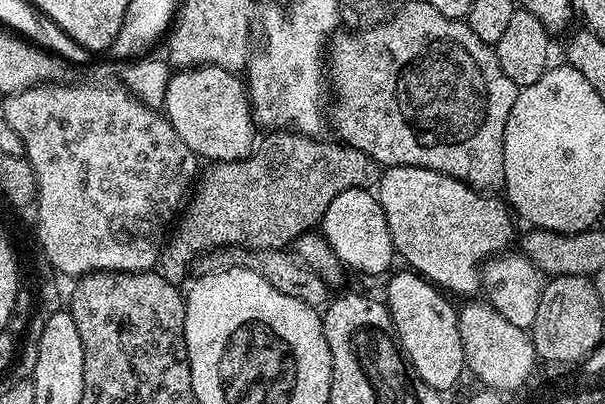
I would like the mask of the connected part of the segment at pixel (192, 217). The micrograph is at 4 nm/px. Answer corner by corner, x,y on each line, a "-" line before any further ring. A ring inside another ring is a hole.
269,131
266,134
262,141
260,138
256,142
253,152
248,157
238,161
214,161
208,166
209,170
206,173
204,170
200,174
199,180
196,182
195,188
192,190
191,196
188,198
187,204
184,206
183,212
172,230
171,236
164,246
163,256
159,262
161,276
166,277
173,285
180,286
182,284
181,280
188,275
189,269
191,273
194,268
195,259
203,256
204,253
213,252
214,249
224,249
230,245
237,245
240,249
289,249
300,239
302,233
316,230
324,222
327,207
333,202
335,195
343,195
343,191
351,191
352,189
373,191
381,184
383,167
375,159
371,159
371,155
367,155
367,151
359,151
359,147
351,147
337,139
332,139
333,141
317,141
321,139
296,131

